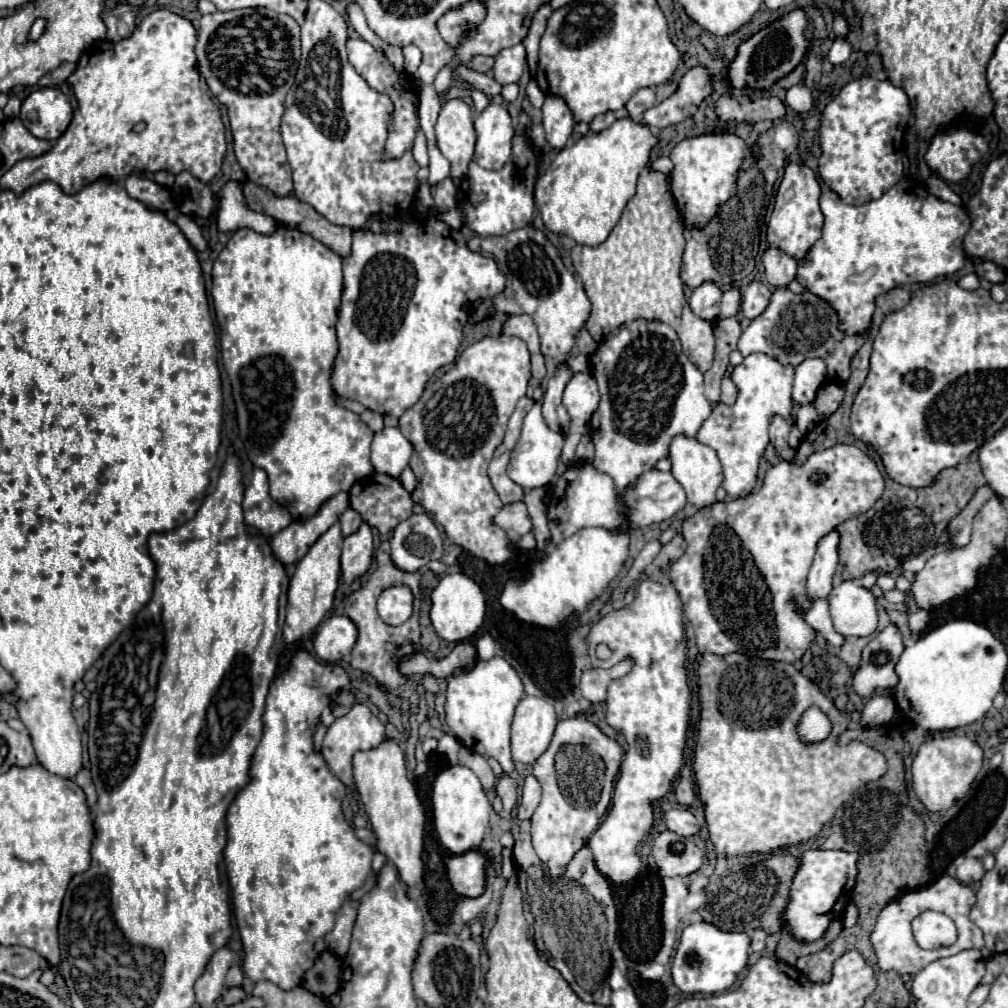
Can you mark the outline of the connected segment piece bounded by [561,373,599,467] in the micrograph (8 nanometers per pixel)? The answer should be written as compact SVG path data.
M573 373L563 393L563 405L571 415L569 435L565 437L565 447L561 453L561 461L565 467L575 463L575 447L579 443L579 437L589 431L589 419L595 413L597 403L599 403L599 391L593 375Z

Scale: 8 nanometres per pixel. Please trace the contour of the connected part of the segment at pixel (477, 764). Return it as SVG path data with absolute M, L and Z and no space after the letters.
M463 747L459 751L459 763L461 765L467 765L479 777L485 793L491 793L493 791L493 787L495 787L495 775L493 775L489 763L481 755L477 755L475 751L469 751L469 749Z

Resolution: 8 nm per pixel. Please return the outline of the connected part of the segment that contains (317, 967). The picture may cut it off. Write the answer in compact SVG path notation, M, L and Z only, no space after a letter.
M325 951L319 955L315 965L305 973L303 987L319 997L329 997L339 991L339 973L341 973L341 965L337 957Z

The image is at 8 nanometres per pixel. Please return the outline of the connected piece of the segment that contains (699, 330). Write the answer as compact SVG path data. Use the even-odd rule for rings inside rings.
M647 169L639 175L637 193L625 205L611 235L597 247L573 245L571 259L593 305L587 329L597 341L633 319L659 319L677 331L683 353L705 373L713 361L715 339L711 323L693 315L683 293L679 279L685 247L683 229L685 223L673 203L669 177Z

